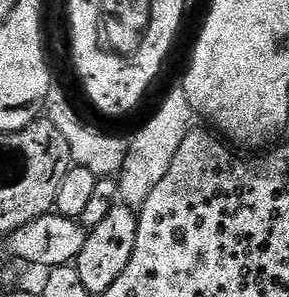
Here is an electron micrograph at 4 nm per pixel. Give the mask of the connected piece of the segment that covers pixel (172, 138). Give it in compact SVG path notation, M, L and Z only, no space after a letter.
M184 90L173 91L161 103L161 108L134 133L128 140L129 152L118 176L117 193L124 206L140 209L151 197L151 189L163 181L171 161L175 161L175 152L183 143L183 137L191 129L191 112Z

